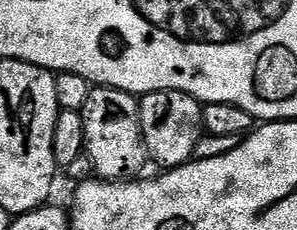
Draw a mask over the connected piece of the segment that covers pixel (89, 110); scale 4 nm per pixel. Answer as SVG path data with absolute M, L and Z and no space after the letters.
M96 86L90 92L90 96L86 96L86 104L82 113L84 116L84 153L92 162L93 171L101 179L110 182L132 180L141 173L139 170L144 165L149 165L148 150L144 147L144 137L140 127L140 104L133 95L109 86Z

